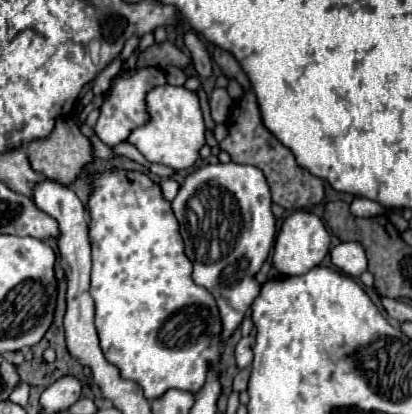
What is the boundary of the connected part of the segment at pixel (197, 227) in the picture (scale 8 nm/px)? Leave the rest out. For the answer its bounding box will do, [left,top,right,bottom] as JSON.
[172,161,276,337]

